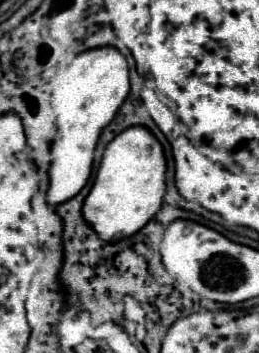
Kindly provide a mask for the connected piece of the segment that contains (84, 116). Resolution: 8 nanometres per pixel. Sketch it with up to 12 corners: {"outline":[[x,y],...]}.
{"outline":[[115,47],[57,75],[47,203],[87,183],[101,131],[129,93]]}

